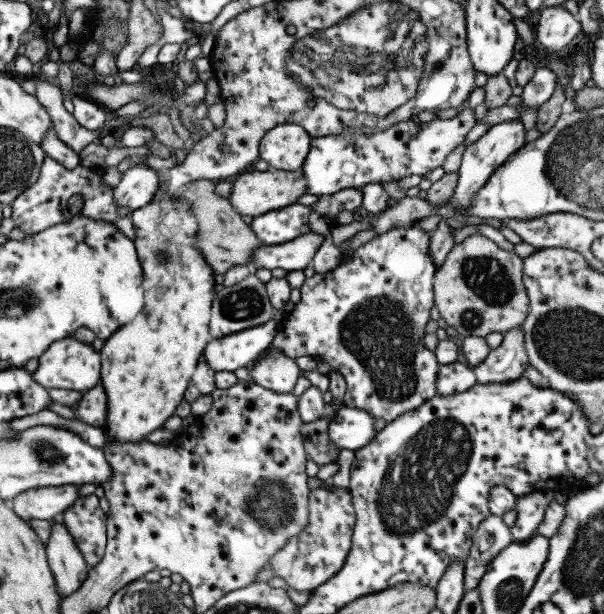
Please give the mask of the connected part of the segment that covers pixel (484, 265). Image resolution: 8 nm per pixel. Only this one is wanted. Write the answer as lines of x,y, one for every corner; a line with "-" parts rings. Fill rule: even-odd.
470,235
452,247
446,261
437,268
433,282
435,308
446,324
458,331
458,336
485,337
492,332
503,332
522,325
528,311
529,298
523,285
523,259
514,251
504,250
484,235

